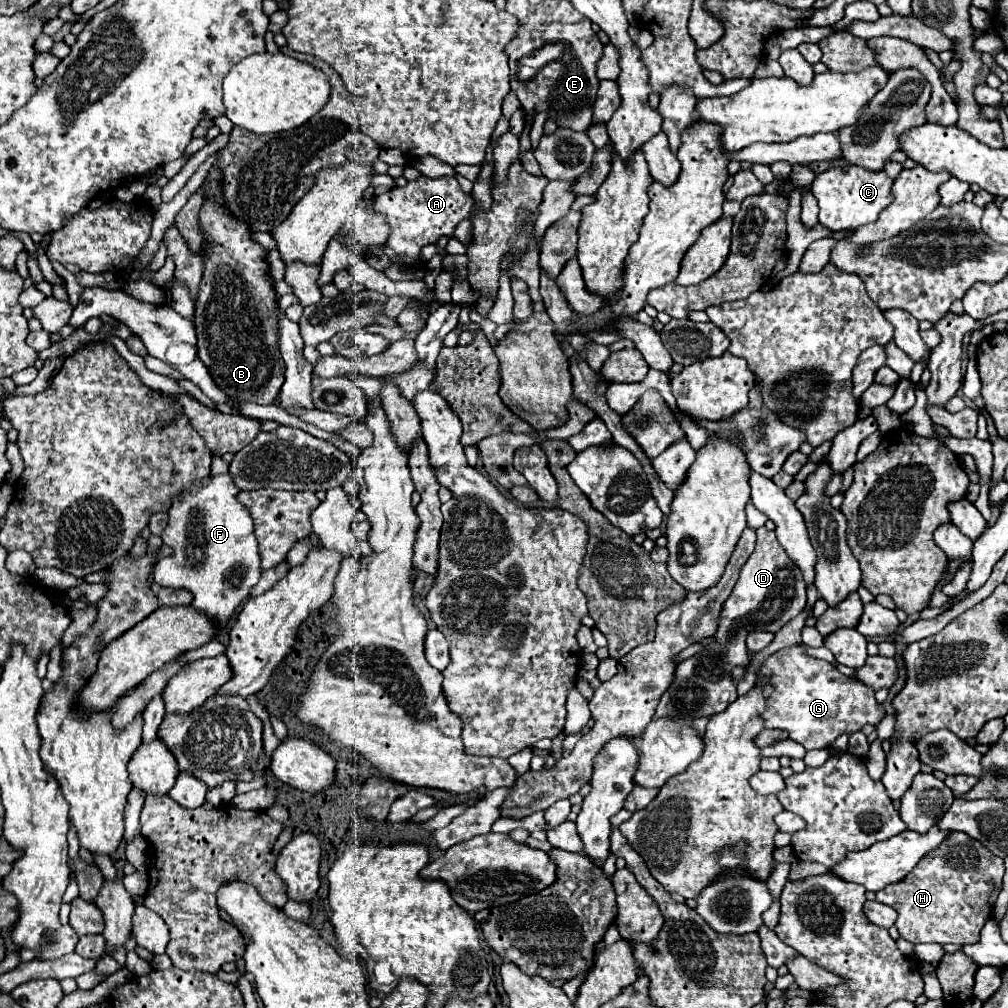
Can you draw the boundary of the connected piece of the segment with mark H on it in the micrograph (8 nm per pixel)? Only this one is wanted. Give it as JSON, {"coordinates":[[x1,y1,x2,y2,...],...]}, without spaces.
{"coordinates":[[951,832,947,842,925,854,907,878,879,890,877,900,897,912,895,926,899,934,913,944,977,944,979,932,991,918,991,908,1001,892,1003,874,1005,866,999,856,991,854,979,840,963,832]]}

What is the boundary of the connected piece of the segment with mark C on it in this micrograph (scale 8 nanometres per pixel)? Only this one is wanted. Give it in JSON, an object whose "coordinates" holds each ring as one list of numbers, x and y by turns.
{"coordinates":[[861,166,831,168,813,180,813,196,819,202,819,214,821,214,819,222,831,232,855,230,863,224,875,222,879,218,879,212,893,202,891,186,893,178,889,178,887,172,883,170,871,172]]}

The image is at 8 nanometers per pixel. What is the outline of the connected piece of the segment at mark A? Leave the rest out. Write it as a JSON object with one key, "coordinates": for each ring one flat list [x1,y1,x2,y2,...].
{"coordinates":[[419,176,419,180,407,182,405,188,391,188,385,194,375,196,373,208,387,216,391,226,387,246,399,252,403,264,419,262,419,250,429,244,437,242,441,236,453,236,457,224,471,214,473,196,463,192,459,182,453,176,443,178,427,178]]}

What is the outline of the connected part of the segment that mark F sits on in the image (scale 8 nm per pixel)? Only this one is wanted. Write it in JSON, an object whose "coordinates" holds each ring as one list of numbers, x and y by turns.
{"coordinates":[[229,472,217,476,209,474,185,486,173,500,169,524,161,532,163,544,173,548,173,556,163,558,153,570,153,580,157,584,189,590,193,594,191,606,209,614,221,626,227,624,261,576,261,556,253,534,253,518,237,500,239,492]]}

